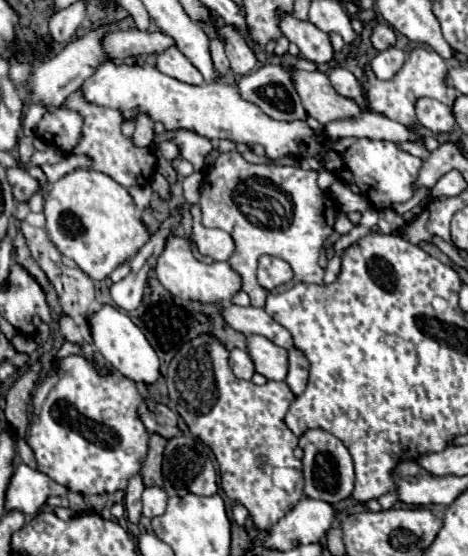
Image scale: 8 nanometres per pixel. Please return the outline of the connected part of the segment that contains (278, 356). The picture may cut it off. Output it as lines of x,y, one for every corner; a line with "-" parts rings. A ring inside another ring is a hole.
249,335
247,351
255,363
257,373
269,381
283,381
287,377
287,351
283,347
277,347
265,337

